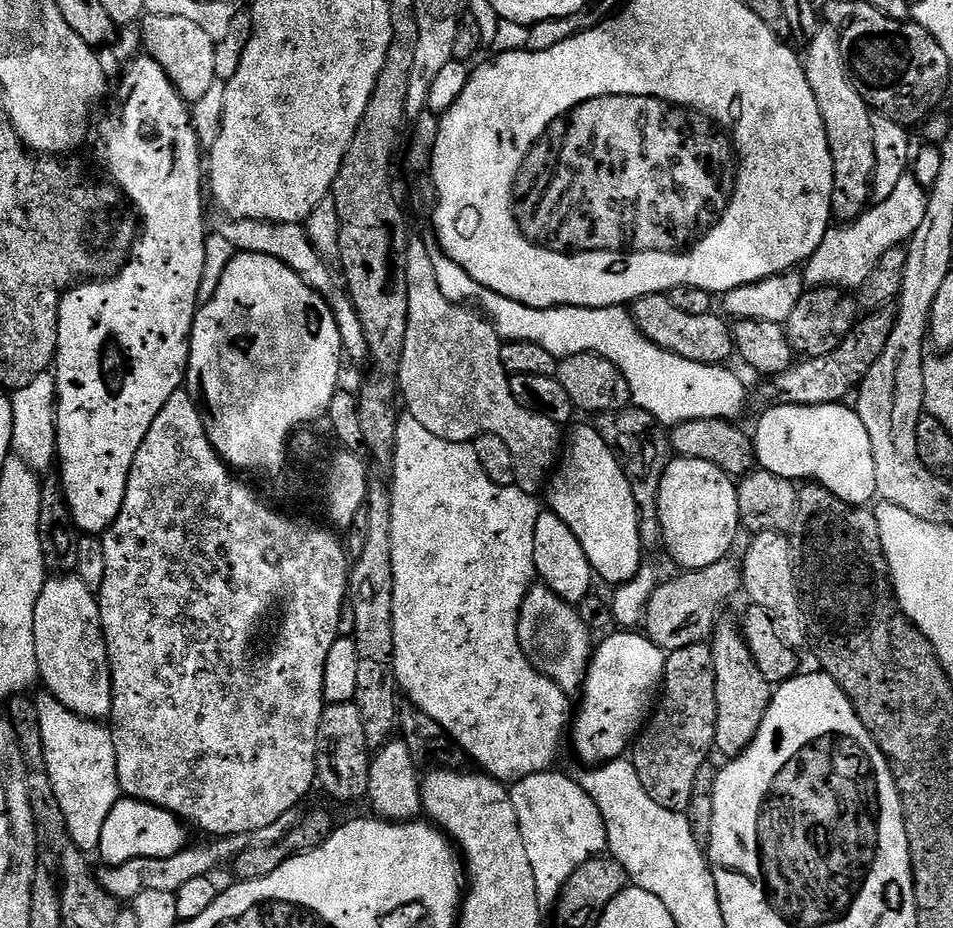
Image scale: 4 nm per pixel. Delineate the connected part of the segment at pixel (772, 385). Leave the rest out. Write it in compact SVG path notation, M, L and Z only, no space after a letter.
M881 310L861 315L856 325L846 334L837 348L825 356L801 359L785 372L771 377L764 388L766 395L776 404L797 404L798 406L822 406L847 401L859 389L860 383L870 374L874 362L882 358L890 330L896 325L896 314L892 310Z

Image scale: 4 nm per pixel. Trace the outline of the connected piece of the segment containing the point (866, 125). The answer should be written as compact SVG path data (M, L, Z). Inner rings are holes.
M830 26L817 27L814 38L807 41L808 57L803 57L804 73L814 90L818 110L822 110L822 122L826 126L826 138L830 142L830 154L834 158L834 190L832 191L832 215L837 221L851 222L858 219L869 207L872 195L872 172L875 170L874 132L871 118L874 115L868 103L854 90L848 75L848 61L840 49L840 36Z

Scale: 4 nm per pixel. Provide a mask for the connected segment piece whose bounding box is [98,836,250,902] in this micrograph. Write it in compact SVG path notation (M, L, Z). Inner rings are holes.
M225 836L223 838L213 839L212 844L200 844L197 848L193 846L184 847L181 852L174 854L170 858L134 858L130 862L122 862L115 866L104 866L99 869L100 884L112 897L121 902L134 902L138 898L138 894L142 894L146 890L166 890L167 892L177 892L182 890L182 886L186 886L186 882L191 882L194 878L202 878L203 876L212 876L215 868L219 864L235 861L236 855L246 851L250 846L248 836Z

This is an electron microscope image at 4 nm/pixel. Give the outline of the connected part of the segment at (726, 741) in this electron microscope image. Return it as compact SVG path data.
M717 623L716 631L710 637L718 698L715 751L721 752L724 758L735 758L748 749L750 742L754 742L772 701L774 685L764 677L762 670L758 670L743 631L737 625L735 628L724 623Z

